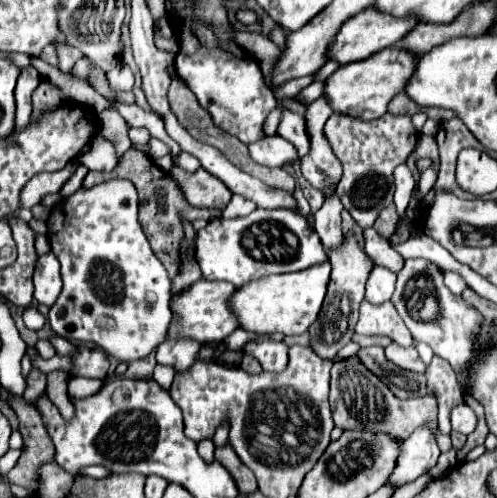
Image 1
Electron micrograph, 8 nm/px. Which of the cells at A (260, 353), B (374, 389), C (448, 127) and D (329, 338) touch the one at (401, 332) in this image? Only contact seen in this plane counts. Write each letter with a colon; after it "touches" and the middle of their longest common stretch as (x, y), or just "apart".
A: apart
B: apart
C: apart
D: touches (358, 314)

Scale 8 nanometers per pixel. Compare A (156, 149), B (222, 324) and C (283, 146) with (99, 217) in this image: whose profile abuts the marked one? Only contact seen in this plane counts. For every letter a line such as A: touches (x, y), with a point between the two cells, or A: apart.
A: apart
B: touches (172, 316)
C: apart

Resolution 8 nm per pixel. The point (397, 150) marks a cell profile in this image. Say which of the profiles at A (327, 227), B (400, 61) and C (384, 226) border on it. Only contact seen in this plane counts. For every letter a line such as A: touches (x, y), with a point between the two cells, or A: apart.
A: touches (340, 200)
B: touches (361, 116)
C: touches (381, 210)

